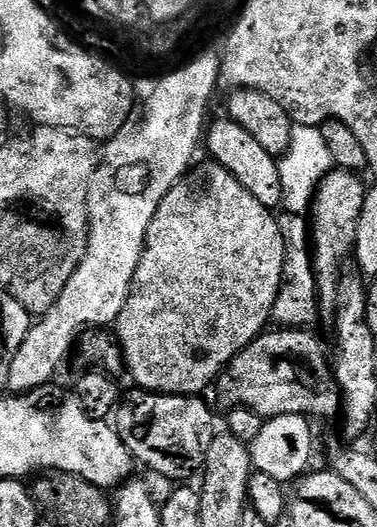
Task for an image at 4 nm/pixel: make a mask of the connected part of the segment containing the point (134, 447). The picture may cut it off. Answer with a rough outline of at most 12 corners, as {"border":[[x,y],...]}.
{"border":[[149,393],[116,421],[143,465],[184,484],[218,433],[197,395]]}

